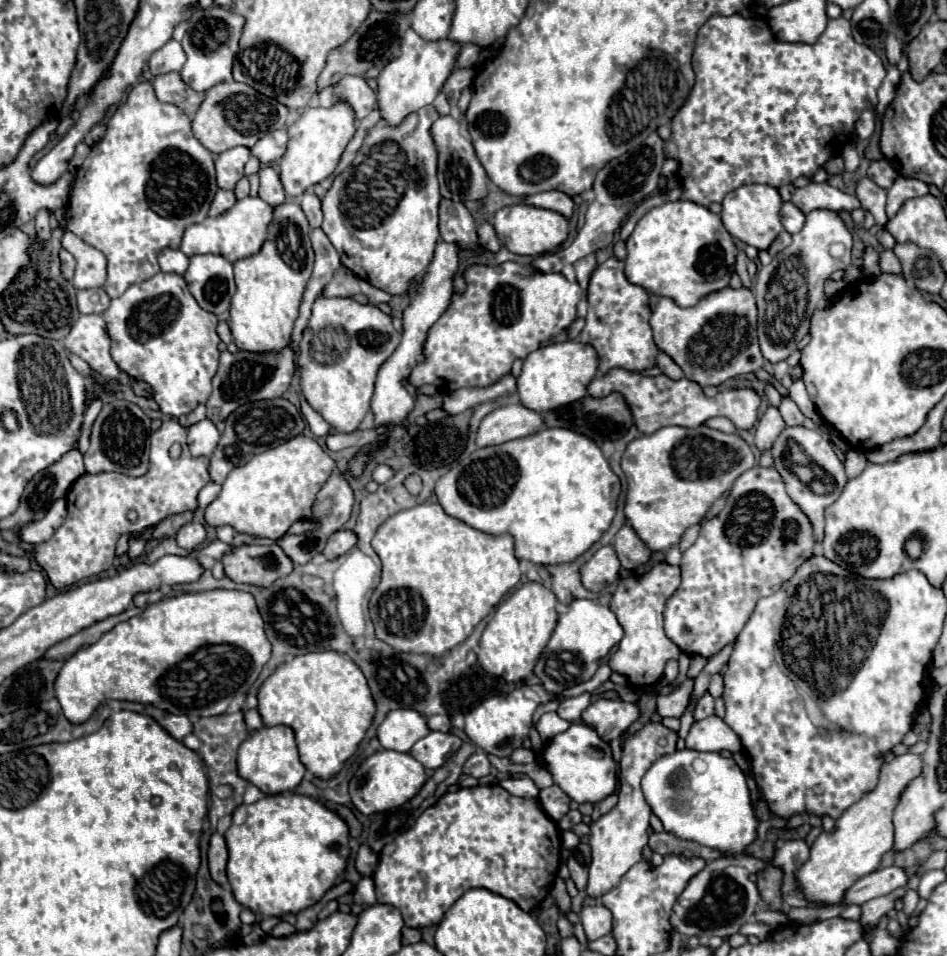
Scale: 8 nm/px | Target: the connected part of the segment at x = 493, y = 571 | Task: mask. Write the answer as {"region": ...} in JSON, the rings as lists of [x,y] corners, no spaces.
{"region":[[[425,502],[389,516],[389,520],[379,526],[373,538],[373,548],[383,564],[381,582],[369,602],[375,634],[379,640],[403,652],[443,656],[461,644],[521,578],[519,560],[513,554],[513,536],[489,536],[475,530],[445,514],[437,502]]]}

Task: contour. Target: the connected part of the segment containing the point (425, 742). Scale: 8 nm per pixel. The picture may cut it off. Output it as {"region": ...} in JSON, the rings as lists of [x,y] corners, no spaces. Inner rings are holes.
{"region":[[[431,732],[429,736],[421,738],[413,748],[411,748],[411,756],[415,760],[419,760],[425,768],[439,768],[443,766],[443,762],[447,760],[449,752],[457,752],[461,748],[461,738],[457,738],[455,734],[443,734],[443,732]]]}

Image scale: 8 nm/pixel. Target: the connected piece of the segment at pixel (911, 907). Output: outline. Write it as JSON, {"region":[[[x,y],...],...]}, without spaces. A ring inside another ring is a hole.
{"region":[[[909,889],[903,897],[903,912],[910,917],[917,908],[920,897],[916,890]]]}

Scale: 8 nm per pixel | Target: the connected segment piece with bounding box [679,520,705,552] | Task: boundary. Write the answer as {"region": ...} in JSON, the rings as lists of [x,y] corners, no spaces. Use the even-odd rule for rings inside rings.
{"region":[[[701,520],[699,524],[695,524],[695,526],[691,526],[691,528],[687,528],[685,530],[685,534],[681,536],[681,542],[679,542],[679,548],[681,548],[681,552],[685,552],[695,540],[697,540],[697,534],[699,534],[699,530],[701,530],[701,524],[703,524],[705,520]]]}

